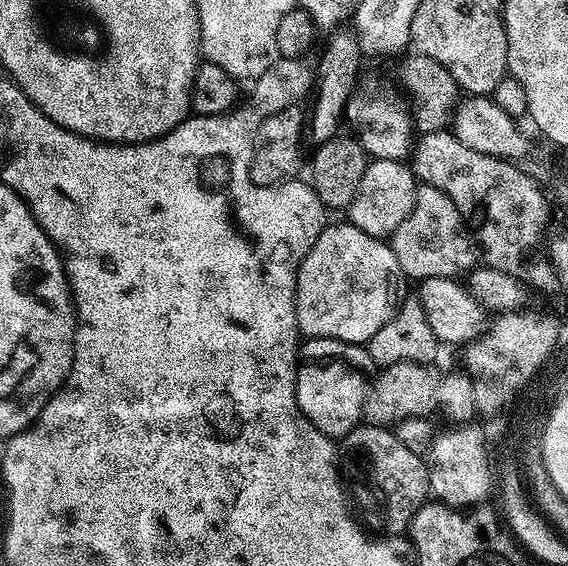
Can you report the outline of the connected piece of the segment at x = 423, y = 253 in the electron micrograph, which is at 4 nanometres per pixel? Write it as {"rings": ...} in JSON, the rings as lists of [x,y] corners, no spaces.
{"rings":[[[420,184],[415,191],[413,211],[409,211],[405,223],[401,223],[401,227],[397,227],[397,231],[389,238],[393,255],[397,255],[400,274],[404,278],[415,277],[416,282],[430,277],[458,278],[459,273],[470,274],[480,264],[481,253],[477,248],[477,241],[472,230],[470,233],[467,228],[469,228],[468,222],[460,215],[457,203],[453,203],[453,199],[449,199],[449,195],[445,195],[445,191],[432,185]]]}

